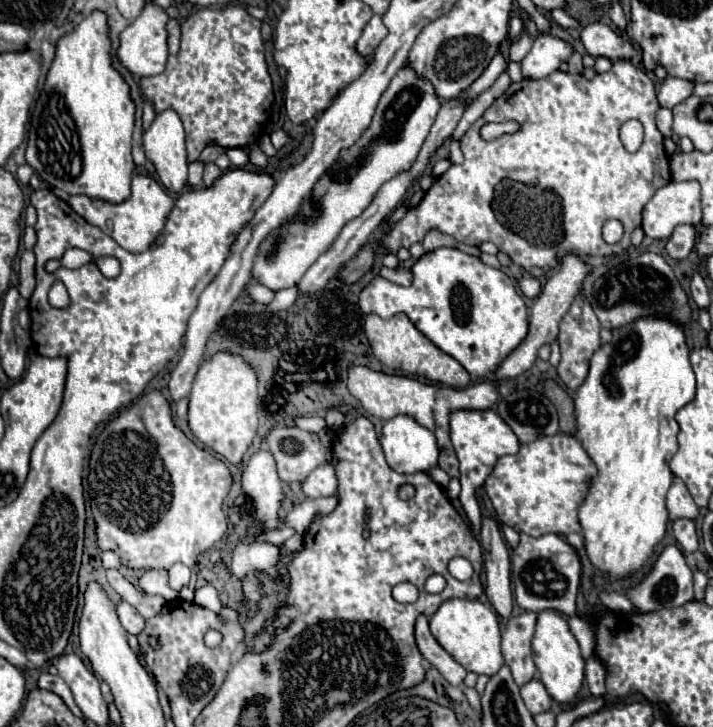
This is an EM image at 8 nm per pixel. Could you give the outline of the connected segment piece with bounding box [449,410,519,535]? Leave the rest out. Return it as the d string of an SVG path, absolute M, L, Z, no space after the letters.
M455 410L449 416L451 422L451 442L459 460L459 480L461 480L461 504L470 521L470 530L473 535L479 535L482 514L475 491L493 470L497 458L505 454L513 454L519 448L519 440L513 430L493 412L493 410Z

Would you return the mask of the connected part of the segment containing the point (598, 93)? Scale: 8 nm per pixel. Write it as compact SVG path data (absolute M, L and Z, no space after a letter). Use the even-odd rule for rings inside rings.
M627 60L613 62L609 72L597 74L593 80L557 70L541 80L513 82L509 90L499 96L461 138L461 152L465 156L463 164L451 164L451 168L439 176L425 192L421 204L411 208L405 218L391 228L391 232L381 242L381 254L397 252L399 246L409 248L411 244L421 242L425 232L431 228L473 246L489 240L535 278L545 276L567 254L581 258L625 252L631 246L631 232L641 226L645 204L653 192L657 192L657 188L671 180L669 158L663 148L663 134L655 124L657 108L659 102L651 78ZM631 118L637 118L645 128L643 146L635 154L627 152L619 138L621 124ZM505 120L517 120L521 130L491 142L481 138L479 130L483 124ZM609 218L617 218L625 226L623 240L615 246L605 244L601 238L601 226Z

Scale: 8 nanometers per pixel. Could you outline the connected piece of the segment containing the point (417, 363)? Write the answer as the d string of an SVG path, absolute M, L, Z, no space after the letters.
M369 314L365 320L365 334L367 334L367 340L371 344L375 358L393 370L403 370L407 374L419 374L429 380L455 386L455 388L463 388L470 383L470 375L463 366L455 358L439 350L425 334L421 334L405 314L395 314L389 320L379 318L377 314Z

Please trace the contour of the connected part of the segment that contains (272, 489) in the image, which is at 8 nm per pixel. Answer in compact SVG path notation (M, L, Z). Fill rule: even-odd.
M265 450L255 452L245 466L241 484L253 502L253 514L257 520L265 522L267 528L275 528L279 524L277 510L281 506L283 492L273 456Z

